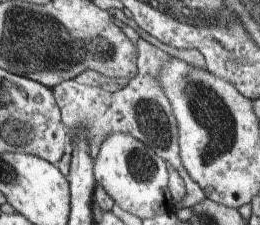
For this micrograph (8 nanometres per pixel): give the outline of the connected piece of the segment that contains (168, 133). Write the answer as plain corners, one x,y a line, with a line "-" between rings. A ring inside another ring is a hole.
140,38
135,45
138,52
137,74
121,90
111,93
102,88
85,86
75,79
66,80
51,89
61,111
61,120
68,129
69,136
74,137
78,132
84,132
86,136
87,133
89,154
93,160
100,151
100,144
107,137
118,132
130,134
138,141
146,143
152,148
152,151
156,152
156,155
162,157
164,161
168,161
168,165
180,174
187,189
186,196
180,205
184,208
193,208
207,197
200,185
189,176
182,163
179,154
177,121
168,96
157,82
159,71
171,59
171,56
143,38

